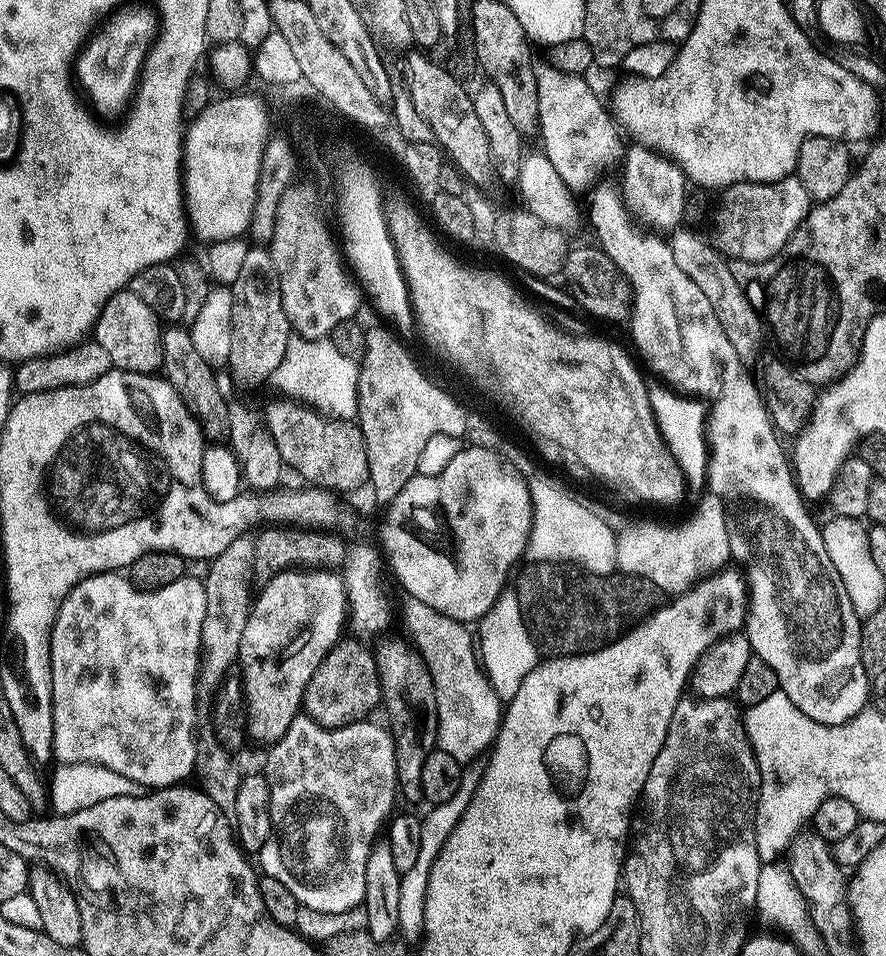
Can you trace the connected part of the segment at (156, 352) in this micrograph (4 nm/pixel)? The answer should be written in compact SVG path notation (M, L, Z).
M121 290L113 293L100 311L94 325L94 343L106 350L106 358L113 369L121 372L155 373L160 368L160 333L158 318L138 294Z

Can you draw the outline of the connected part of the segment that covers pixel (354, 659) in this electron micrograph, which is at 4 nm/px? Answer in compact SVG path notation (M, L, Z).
M341 638L328 651L306 688L303 711L324 728L345 728L367 721L371 717L368 715L382 704L380 675L373 649L359 644L359 639L351 639Z

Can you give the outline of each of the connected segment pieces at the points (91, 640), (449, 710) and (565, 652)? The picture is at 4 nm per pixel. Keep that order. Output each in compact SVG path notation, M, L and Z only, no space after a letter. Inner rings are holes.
M119 571L114 572L97 572L94 576L88 576L82 582L78 582L66 594L66 598L60 604L60 609L56 615L56 620L52 623L52 637L50 638L50 662L52 663L52 717L54 718L54 742L52 743L53 757L60 764L101 764L110 770L114 770L114 774L122 774L122 778L130 778L134 782L143 784L145 789L155 790L158 788L170 788L179 785L189 775L193 775L196 766L196 741L198 739L198 713L196 710L196 682L200 674L200 662L202 659L202 622L206 618L206 594L204 593L204 581L197 578L195 580L192 574L185 574L178 582L170 582L170 586L162 586L154 590L146 590L145 588L136 588L127 575L121 574Z
M439 612L437 616L428 616L428 632L406 632L412 644L418 648L417 653L432 682L432 693L435 695L436 704L437 751L450 755L462 766L473 763L474 758L491 747L496 739L496 729L500 725L499 696L490 686L489 680L481 668L473 633L471 636L467 628L469 627L465 623Z
M537 559L533 563L525 563L519 569L514 591L524 624L545 657L581 656L580 648L596 652L609 643L610 638L635 625L642 614L653 611L653 593L644 592L645 581L638 576L599 576L585 568L554 560Z

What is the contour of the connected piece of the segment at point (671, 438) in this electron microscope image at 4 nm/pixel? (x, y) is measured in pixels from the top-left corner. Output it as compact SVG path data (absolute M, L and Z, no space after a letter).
M656 378L649 379L647 386L648 401L656 419L656 426L670 454L674 454L682 470L687 491L689 493L700 492L703 488L705 491L708 484L708 461L710 459L710 445L706 439L705 405L699 399L688 394L681 394Z

